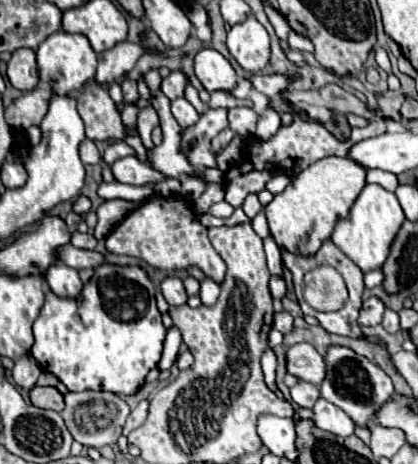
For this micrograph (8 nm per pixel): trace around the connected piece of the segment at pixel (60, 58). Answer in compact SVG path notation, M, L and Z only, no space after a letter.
M57 31L49 35L37 47L37 67L39 67L39 81L47 83L51 93L55 95L77 95L79 89L95 77L97 69L97 53L89 45L85 35L71 35L65 31Z

